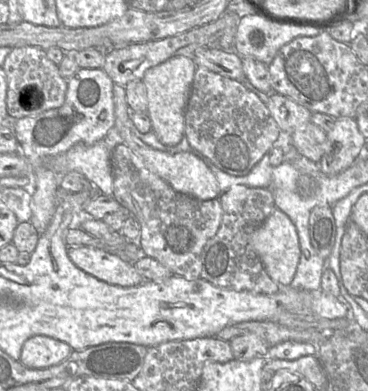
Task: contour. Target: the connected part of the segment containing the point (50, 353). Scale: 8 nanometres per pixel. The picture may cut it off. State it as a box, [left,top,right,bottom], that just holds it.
[20,335,73,369]

